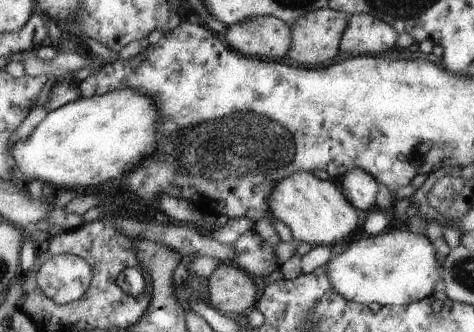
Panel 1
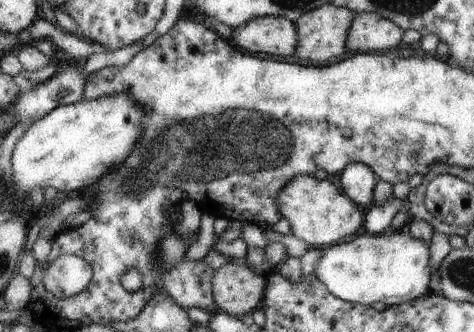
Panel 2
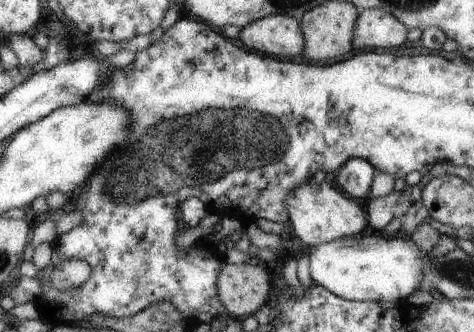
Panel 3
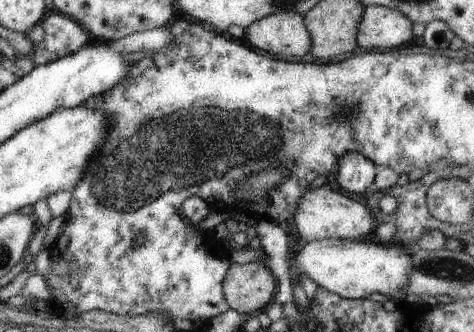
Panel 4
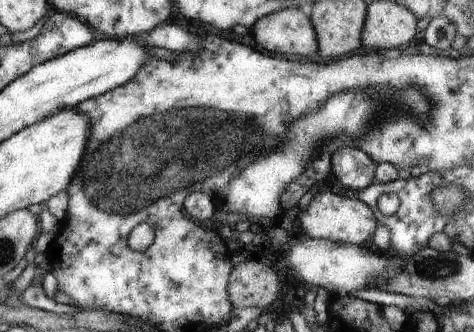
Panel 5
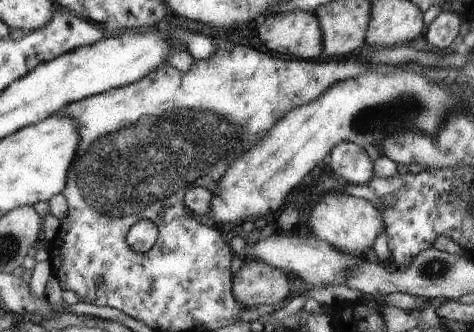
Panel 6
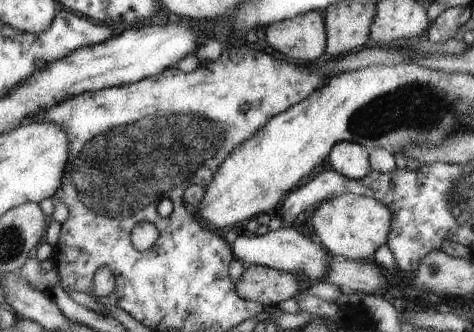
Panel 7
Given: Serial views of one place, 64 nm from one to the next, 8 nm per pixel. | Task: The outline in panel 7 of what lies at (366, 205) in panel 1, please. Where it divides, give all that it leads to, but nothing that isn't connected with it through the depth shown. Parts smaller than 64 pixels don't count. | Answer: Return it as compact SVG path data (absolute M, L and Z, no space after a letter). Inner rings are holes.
M337 142L333 144L329 156L327 156L327 166L351 180L359 180L363 176L367 176L371 172L369 168L369 160L367 160L369 152L359 146L359 144L351 144L351 142Z

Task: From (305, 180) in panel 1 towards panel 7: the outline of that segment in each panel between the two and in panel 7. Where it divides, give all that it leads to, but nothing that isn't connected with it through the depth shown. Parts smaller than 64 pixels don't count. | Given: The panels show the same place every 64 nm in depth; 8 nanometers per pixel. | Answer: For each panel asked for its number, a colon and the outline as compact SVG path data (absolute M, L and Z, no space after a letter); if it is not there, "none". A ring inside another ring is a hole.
2: M295 176L291 182L287 182L285 188L275 196L275 206L291 224L291 234L303 240L309 248L327 248L341 240L349 240L365 220L365 210L341 194L331 182L315 180L313 176Z
3: M307 182L295 188L295 192L287 196L287 210L289 210L287 214L291 216L289 224L293 228L293 234L301 240L303 250L315 244L331 242L331 240L357 238L369 226L367 212L355 200L343 196L341 192L331 188L331 184L327 182L321 182L319 186L313 182Z
4: M327 184L315 190L305 190L303 198L299 200L299 206L293 212L293 220L295 220L295 230L299 232L301 240L313 242L313 240L363 240L367 234L375 232L375 216L371 216L371 212L359 204L353 202L351 198L333 192Z
5: M321 188L311 198L307 208L299 210L297 220L299 220L307 238L329 240L335 244L351 244L351 246L361 248L375 234L375 226L379 224L379 214L373 214L369 210L369 206L357 198L339 196L339 194L333 194L329 188Z
6: M339 192L323 194L321 200L311 208L307 222L317 240L329 244L331 248L335 248L347 256L357 256L357 258L363 258L365 252L373 246L375 238L379 234L383 234L383 230L385 230L383 212L379 206L373 206L367 200L353 198L353 196L339 194Z
7: M341 194L341 196L333 196L331 200L323 202L313 218L313 230L317 234L317 238L321 240L323 248L327 250L327 254L331 258L343 258L343 260L351 260L351 262L367 262L367 258L377 256L375 250L381 244L387 244L387 234L391 230L391 220L395 214L391 214L391 210L373 200L373 198L363 198L363 196L351 196L351 194Z

